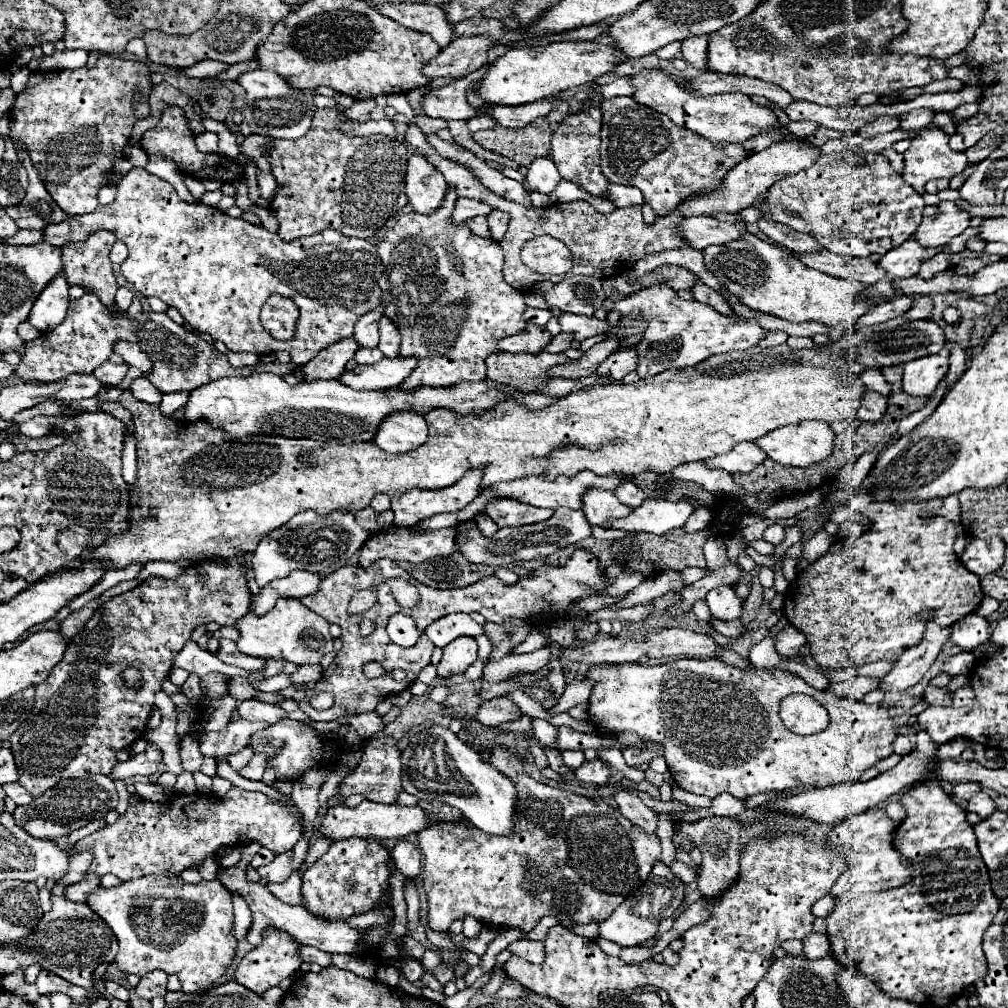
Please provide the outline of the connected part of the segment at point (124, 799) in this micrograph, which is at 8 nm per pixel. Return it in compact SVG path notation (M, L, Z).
M116 779L114 780L114 783L119 796L118 805L116 806L116 808L118 808L117 812L119 816L122 816L125 814L129 807L128 799L130 797L130 794L127 791L126 786L122 780Z

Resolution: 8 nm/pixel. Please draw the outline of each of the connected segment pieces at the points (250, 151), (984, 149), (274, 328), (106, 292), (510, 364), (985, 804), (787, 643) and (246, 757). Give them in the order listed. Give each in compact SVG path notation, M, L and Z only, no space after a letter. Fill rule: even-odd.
M252 134L239 146L240 153L252 157L257 166L264 171L270 171L270 163L263 156L263 151L271 147L271 137Z
M990 135L990 137L984 137L980 139L972 149L966 151L966 157L968 157L968 165L978 165L980 161L984 161L994 149L998 149L1002 143L1002 139L998 135Z
M272 295L260 313L260 323L274 339L288 341L294 339L296 325L298 325L298 307L292 299L282 295Z
M96 231L94 235L88 237L86 243L68 243L66 247L62 247L62 251L64 251L64 255L62 255L64 277L66 277L68 285L84 285L90 293L96 293L102 299L102 303L108 307L112 307L116 289L118 289L118 283L112 273L112 263L108 259L108 253L114 243L116 243L116 237L112 233Z
M546 351L540 355L498 353L486 359L490 381L506 383L520 391L542 391L552 379L550 369L566 363L570 363L570 359L564 353L552 355Z
M976 793L970 801L968 801L968 811L970 813L978 813L980 817L990 817L994 811L996 811L996 805L994 801L990 799L990 795L986 793Z
M786 625L774 639L774 647L782 659L794 659L794 655L804 643L806 643L806 637L798 633L792 625Z
M246 745L246 749L244 749L242 753L232 753L232 755L228 755L228 761L230 761L232 769L240 771L240 769L250 761L252 753L254 753L254 751L252 751L252 747L250 747L250 745Z

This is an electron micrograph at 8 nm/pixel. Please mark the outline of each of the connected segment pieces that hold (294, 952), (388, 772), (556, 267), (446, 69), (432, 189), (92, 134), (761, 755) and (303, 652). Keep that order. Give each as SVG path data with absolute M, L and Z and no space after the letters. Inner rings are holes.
M268 927L262 933L262 943L258 947L254 947L250 953L244 955L244 959L240 961L238 969L236 969L236 981L248 989L252 989L254 993L262 995L266 989L278 985L282 979L294 975L300 965L302 965L302 957L298 955L300 943L296 943L292 939L292 935L288 935L286 931L280 931L276 927Z
M382 737L382 739L372 739L366 747L364 747L364 755L360 765L346 777L346 781L340 787L340 795L348 797L352 793L362 793L366 795L366 799L374 801L374 803L394 803L398 793L402 791L400 787L400 751L398 751L398 743L390 737Z
M550 235L534 237L522 249L522 261L542 275L564 275L572 267L570 249Z
M490 35L458 37L446 49L440 51L422 71L428 79L438 77L466 77L488 63L488 51L494 47Z
M410 155L406 165L406 195L414 211L430 213L436 211L446 193L444 175L426 161L424 155Z
M100 57L96 67L62 69L62 71L34 71L26 91L16 95L12 115L12 137L20 139L30 153L40 179L58 207L68 215L84 215L98 207L98 189L104 185L104 173L112 171L114 161L124 157L124 147L130 141L130 131L138 119L150 115L148 95L152 91L150 69L146 63L126 61L120 57ZM140 89L140 103L132 103L134 91Z
M678 659L676 663L644 667L638 663L622 665L598 665L588 673L596 681L590 695L590 721L596 725L596 733L610 735L632 731L642 737L642 741L656 741L666 751L666 765L676 777L676 785L694 795L706 795L710 799L720 793L730 793L736 799L746 799L756 793L784 791L800 785L840 785L856 783L862 773L874 767L880 759L894 753L894 739L898 735L892 723L890 709L886 705L866 705L850 697L836 697L828 691L810 687L804 679L790 673L784 667L736 667L722 659ZM804 693L814 697L826 707L830 723L824 731L816 735L796 735L784 727L778 717L780 701L788 695Z
M278 599L276 607L268 611L264 617L256 615L244 615L238 621L238 649L250 657L262 657L262 659L282 659L290 661L296 665L310 665L310 663L320 663L322 655L332 651L334 639L328 631L330 623L304 607L298 599Z

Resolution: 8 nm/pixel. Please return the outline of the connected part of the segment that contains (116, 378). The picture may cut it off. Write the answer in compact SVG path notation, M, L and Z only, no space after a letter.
M106 361L102 367L98 367L98 369L94 371L94 375L96 375L102 383L112 385L112 387L118 387L118 385L122 383L122 379L126 377L126 373L128 373L128 365L126 365L126 363L114 365L114 363L110 363L110 361Z

